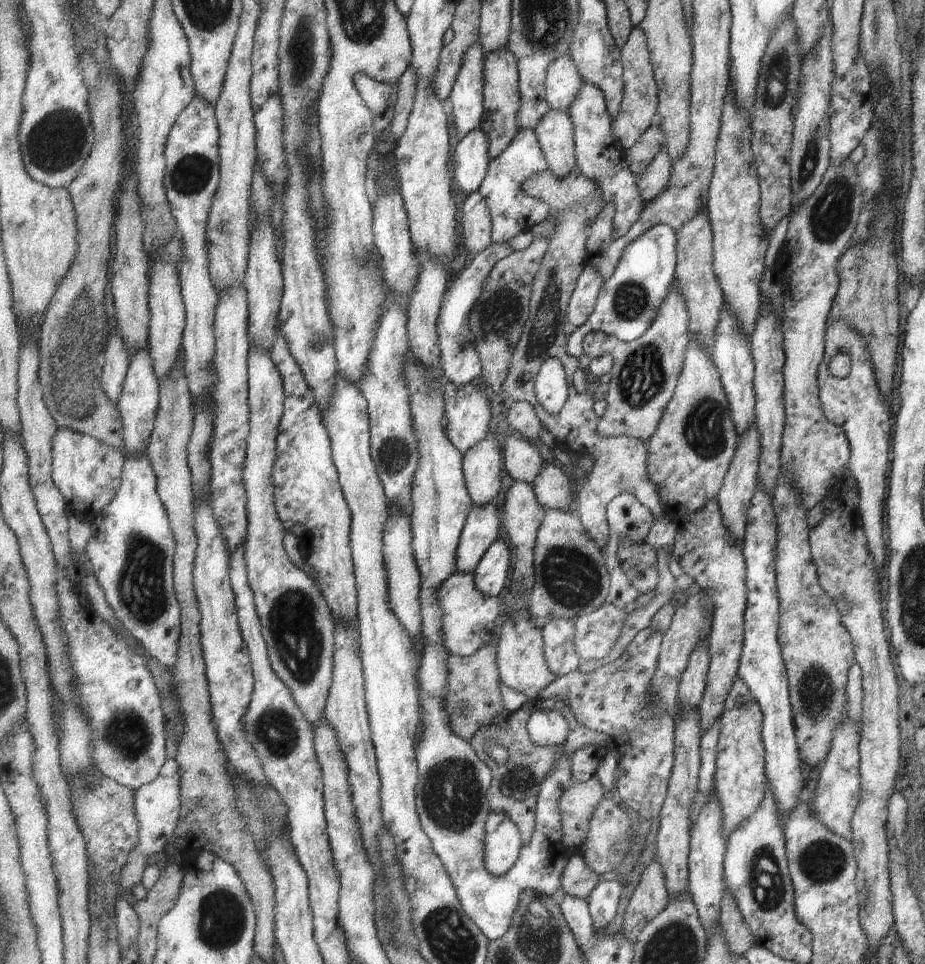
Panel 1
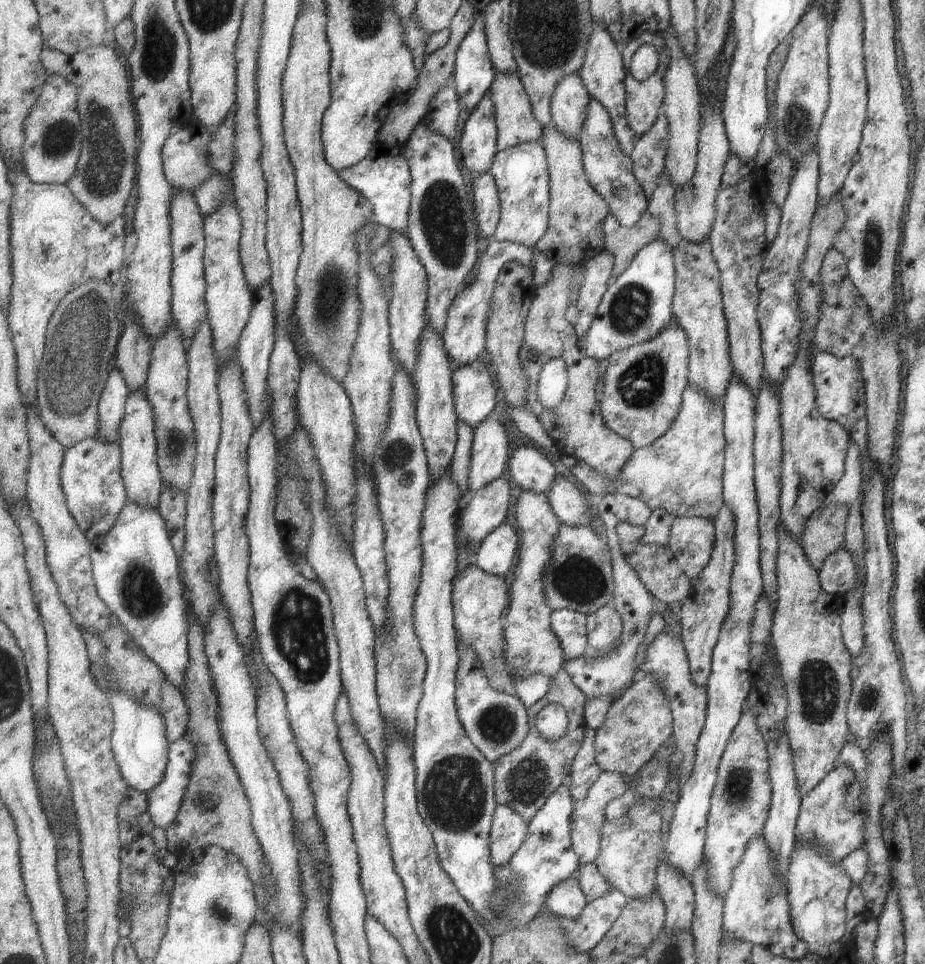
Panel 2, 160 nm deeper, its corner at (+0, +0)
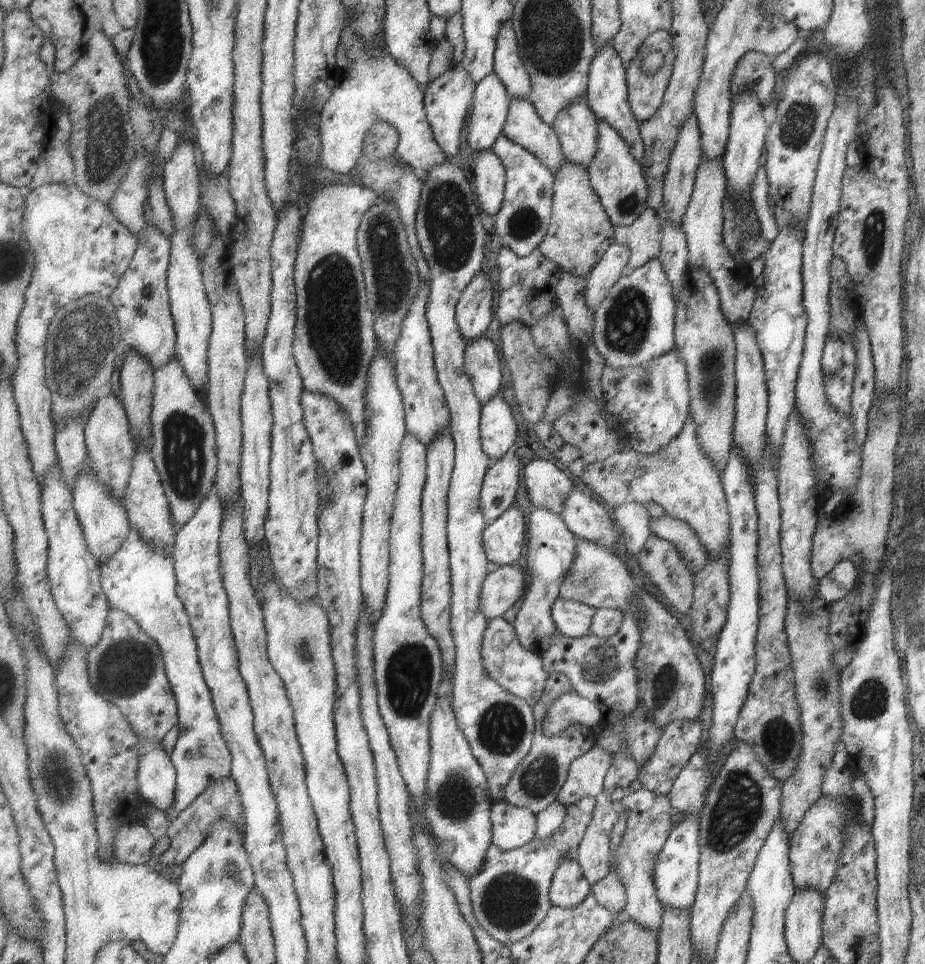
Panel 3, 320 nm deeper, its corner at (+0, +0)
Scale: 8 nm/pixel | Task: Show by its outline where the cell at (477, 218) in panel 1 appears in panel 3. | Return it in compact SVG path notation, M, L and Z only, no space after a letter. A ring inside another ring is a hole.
M487 149L473 152L470 165L482 210L495 218L504 204L507 184L504 164L493 149Z

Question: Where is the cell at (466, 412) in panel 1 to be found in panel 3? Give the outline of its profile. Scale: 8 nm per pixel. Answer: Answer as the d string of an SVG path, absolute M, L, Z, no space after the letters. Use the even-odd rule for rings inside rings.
M486 335L472 340L466 350L465 370L470 377L482 406L501 393L503 372L501 372L501 359L499 350L493 340Z

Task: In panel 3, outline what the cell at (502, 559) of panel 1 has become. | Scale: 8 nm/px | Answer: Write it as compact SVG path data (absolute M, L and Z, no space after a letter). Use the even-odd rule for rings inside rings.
M515 503L484 532L484 547L491 566L514 565L528 544L528 518Z

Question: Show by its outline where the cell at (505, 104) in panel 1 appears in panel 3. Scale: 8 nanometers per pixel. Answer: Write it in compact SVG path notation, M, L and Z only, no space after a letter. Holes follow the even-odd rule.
M511 99L508 122L503 134L513 142L529 149L556 175L566 162L560 137L537 112L535 105L527 99Z

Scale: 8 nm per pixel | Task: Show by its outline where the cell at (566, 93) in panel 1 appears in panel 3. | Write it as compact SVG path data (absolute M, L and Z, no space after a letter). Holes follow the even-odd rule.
M587 100L561 111L553 128L560 137L567 163L583 165L594 161L599 144L599 120Z

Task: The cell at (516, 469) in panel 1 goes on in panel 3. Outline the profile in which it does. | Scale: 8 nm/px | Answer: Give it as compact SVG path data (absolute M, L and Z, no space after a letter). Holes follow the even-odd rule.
M531 460L523 469L522 476L533 506L549 509L562 517L565 501L577 488L571 478L553 462L545 460Z

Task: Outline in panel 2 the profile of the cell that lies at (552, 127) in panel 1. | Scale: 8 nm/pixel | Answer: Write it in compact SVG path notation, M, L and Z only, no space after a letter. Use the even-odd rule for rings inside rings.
M551 127L544 130L543 145L548 152L552 206L550 208L547 234L537 243L536 249L555 265L563 263L566 265L585 266L588 260L597 255L597 250L591 244L591 236L599 236L599 238L605 236L604 222L610 215L608 200L605 200L605 197L601 196L601 193L597 192L597 189L594 189L589 182L584 167L584 152L579 142L573 141L571 137L567 137L559 129Z

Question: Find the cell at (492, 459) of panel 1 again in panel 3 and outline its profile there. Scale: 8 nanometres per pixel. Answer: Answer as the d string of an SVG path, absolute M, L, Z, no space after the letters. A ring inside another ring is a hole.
M497 393L482 406L482 445L491 460L502 459L519 438L511 406Z

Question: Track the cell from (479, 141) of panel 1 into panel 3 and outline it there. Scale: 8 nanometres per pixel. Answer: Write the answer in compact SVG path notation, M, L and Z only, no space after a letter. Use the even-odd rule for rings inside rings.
M496 72L476 84L473 114L467 132L468 144L473 152L493 148L504 132L511 103L508 88Z

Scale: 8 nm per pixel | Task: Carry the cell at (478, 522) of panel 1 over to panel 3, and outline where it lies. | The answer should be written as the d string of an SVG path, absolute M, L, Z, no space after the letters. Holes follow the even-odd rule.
M512 450L502 459L493 461L492 466L488 468L480 501L489 524L515 504L517 492L523 485L522 472L521 462Z

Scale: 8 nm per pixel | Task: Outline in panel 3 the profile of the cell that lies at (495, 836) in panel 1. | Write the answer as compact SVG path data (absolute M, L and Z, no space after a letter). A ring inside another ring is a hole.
M503 800L493 804L492 821L493 843L503 850L521 848L536 838L538 816L528 808Z

